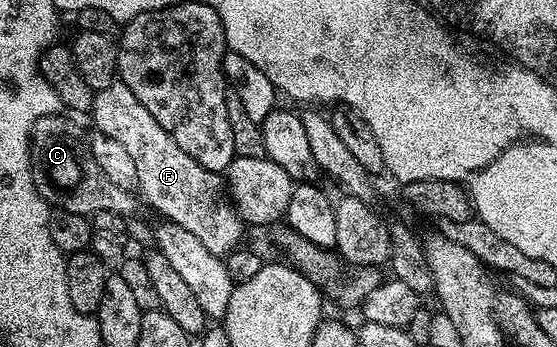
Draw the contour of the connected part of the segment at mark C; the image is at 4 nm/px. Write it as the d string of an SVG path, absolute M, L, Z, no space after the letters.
M64 115L38 119L32 128L32 172L36 179L36 190L49 206L75 213L91 215L98 211L114 211L114 215L124 218L137 212L136 201L129 190L118 187L111 179L106 179L102 167L88 146L88 137L80 134L80 129Z

